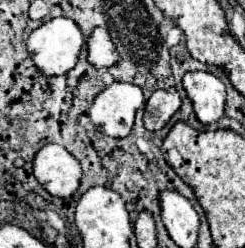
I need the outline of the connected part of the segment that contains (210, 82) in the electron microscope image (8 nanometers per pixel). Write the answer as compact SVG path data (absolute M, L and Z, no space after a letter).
M207 71L185 73L183 89L193 103L193 111L203 125L217 123L225 111L225 85Z

